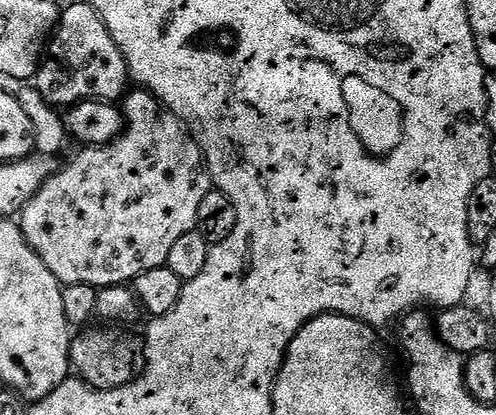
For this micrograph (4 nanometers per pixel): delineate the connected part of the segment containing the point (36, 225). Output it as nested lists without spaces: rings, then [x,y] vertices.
[[[128,92],[122,102],[121,108],[126,125],[125,131],[120,133],[119,138],[110,141],[107,145],[80,148],[78,150],[80,153],[64,169],[63,166],[56,168],[53,176],[41,187],[41,191],[37,191],[37,195],[33,195],[33,199],[29,199],[23,212],[18,214],[17,224],[23,230],[29,247],[33,247],[33,251],[37,251],[37,255],[41,255],[41,263],[45,263],[45,267],[49,267],[49,271],[53,271],[53,275],[62,286],[85,283],[97,290],[108,289],[111,285],[127,285],[134,282],[135,278],[140,277],[145,271],[164,268],[169,259],[169,251],[177,244],[177,239],[181,239],[181,235],[196,232],[197,211],[201,211],[201,203],[204,201],[205,195],[213,192],[213,182],[207,171],[207,163],[201,147],[188,133],[186,125],[179,120],[177,115],[168,111],[167,106],[158,101],[151,93],[138,92]]]

